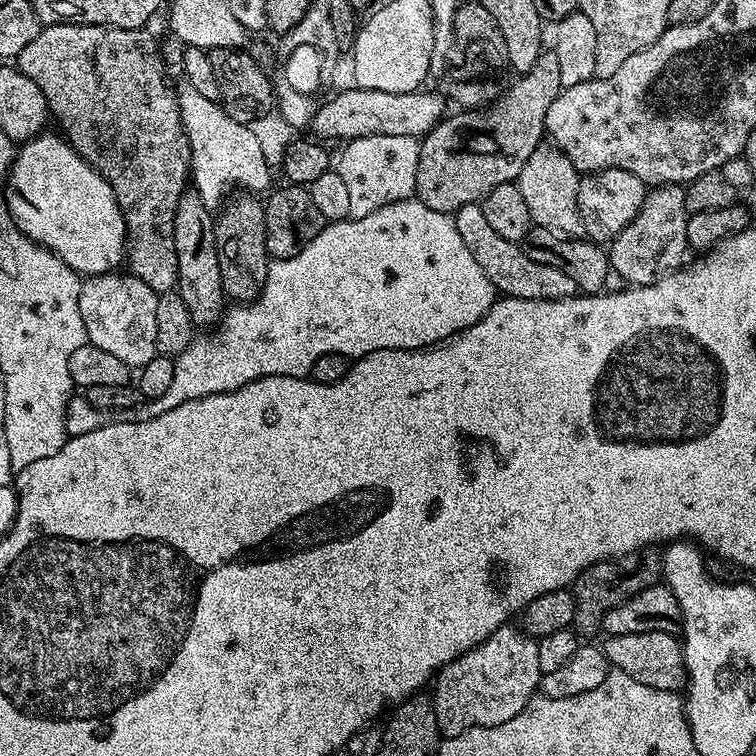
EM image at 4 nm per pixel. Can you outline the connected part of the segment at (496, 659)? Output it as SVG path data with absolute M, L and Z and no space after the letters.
M504 623L481 644L474 645L436 673L436 693L431 693L430 699L441 737L451 738L471 728L510 722L537 695L542 675L538 666L538 643L523 627L512 626Z

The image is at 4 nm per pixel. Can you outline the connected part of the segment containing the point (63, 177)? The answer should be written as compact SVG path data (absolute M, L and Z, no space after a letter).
M41 134L15 153L6 181L12 221L81 277L102 276L126 260L124 215L114 190L73 150L63 135Z

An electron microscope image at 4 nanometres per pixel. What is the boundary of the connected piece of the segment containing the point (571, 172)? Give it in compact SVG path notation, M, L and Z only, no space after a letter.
M541 142L526 166L522 166L520 177L514 183L518 190L522 190L522 199L530 210L535 227L558 232L569 238L579 237L583 233L578 210L578 190L582 186L582 176L572 165L571 158L564 155L555 144Z

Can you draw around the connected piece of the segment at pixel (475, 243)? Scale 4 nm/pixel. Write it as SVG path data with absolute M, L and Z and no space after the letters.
M480 204L462 206L454 213L454 219L458 234L462 234L462 242L466 242L470 254L474 254L478 266L482 266L497 293L527 300L561 300L577 291L574 278L570 278L570 274L558 270L558 266L539 264L517 241L499 236L490 227L490 222L486 222L486 214Z

